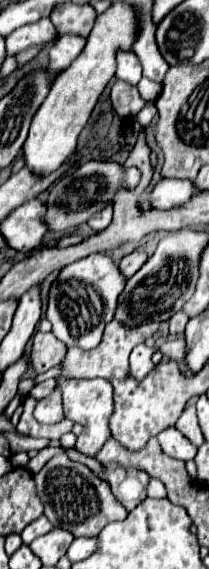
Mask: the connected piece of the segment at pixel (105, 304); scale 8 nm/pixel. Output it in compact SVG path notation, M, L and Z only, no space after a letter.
M91 254L73 264L67 264L49 288L47 320L53 326L53 334L67 346L91 350L101 342L105 324L113 320L117 298L125 286L117 264L107 254Z

